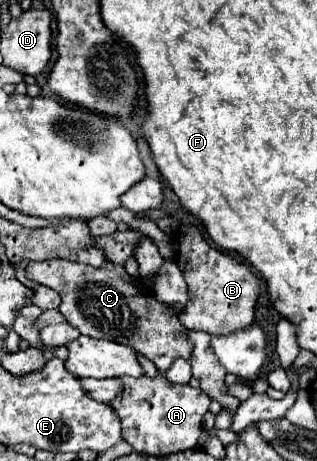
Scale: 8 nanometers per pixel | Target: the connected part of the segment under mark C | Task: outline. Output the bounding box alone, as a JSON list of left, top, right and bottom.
[26,260,192,372]

